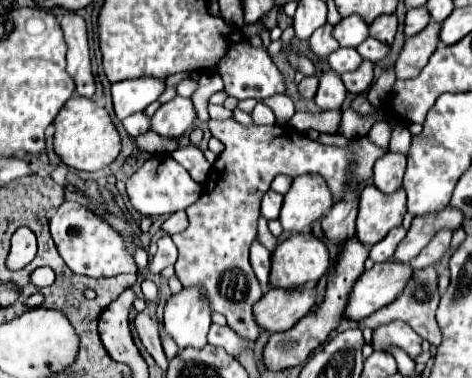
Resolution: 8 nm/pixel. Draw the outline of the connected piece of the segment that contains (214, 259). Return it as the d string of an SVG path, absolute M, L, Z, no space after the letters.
M232 118L210 120L210 132L224 144L224 152L214 162L200 200L186 210L190 226L172 236L180 252L174 266L176 278L184 288L202 286L210 310L224 314L228 324L240 332L240 336L254 342L262 328L254 320L252 306L262 298L262 290L248 262L248 250L258 236L256 224L260 218L260 200L268 192L274 176L286 174L294 178L316 172L328 180L334 200L340 200L346 184L348 162L356 164L354 176L362 184L370 180L374 162L386 150L374 146L368 138L354 140L348 148L324 146L308 140L292 126L242 126Z

